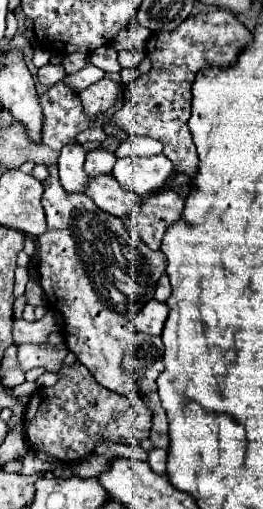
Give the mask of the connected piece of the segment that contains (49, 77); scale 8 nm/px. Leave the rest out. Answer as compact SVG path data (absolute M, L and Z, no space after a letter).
M47 63L45 67L41 67L41 69L37 71L39 83L43 83L43 85L47 85L47 87L59 83L63 77L65 77L65 69L63 69L61 65L51 65L51 63Z

